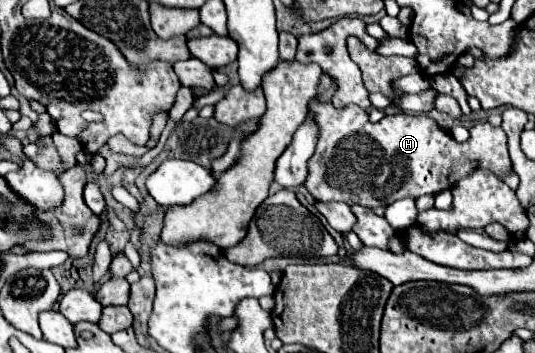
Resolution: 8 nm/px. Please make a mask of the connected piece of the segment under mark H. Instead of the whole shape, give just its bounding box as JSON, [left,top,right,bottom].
[304,103,512,209]

